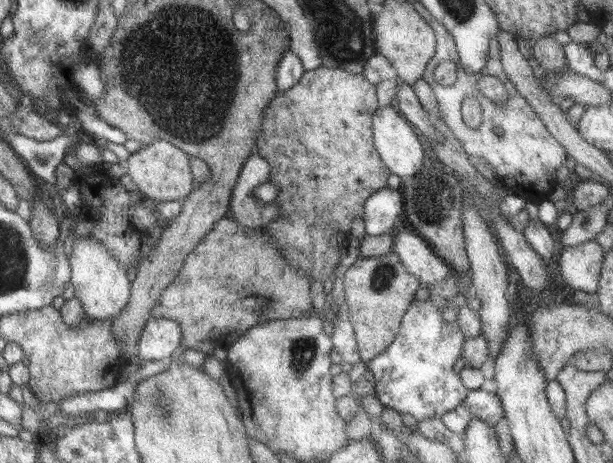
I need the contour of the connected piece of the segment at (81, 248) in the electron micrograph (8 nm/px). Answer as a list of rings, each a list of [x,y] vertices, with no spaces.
[[[91,235],[83,237],[80,241],[76,237],[68,237],[68,256],[71,258],[74,295],[83,304],[83,311],[87,316],[86,323],[95,321],[114,320],[117,314],[121,314],[125,306],[131,301],[131,281],[127,277],[127,269],[120,266],[119,261],[112,258],[107,248],[93,240]]]

